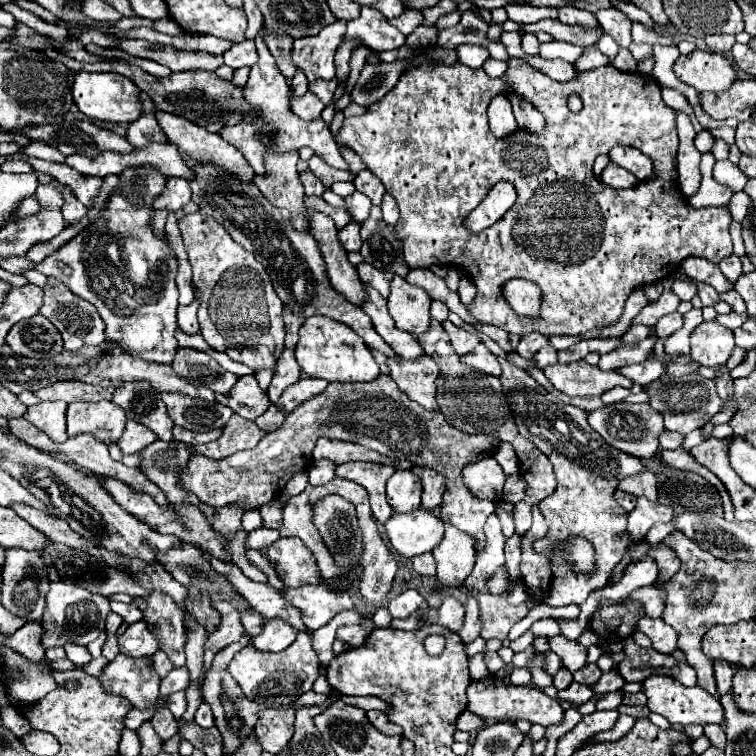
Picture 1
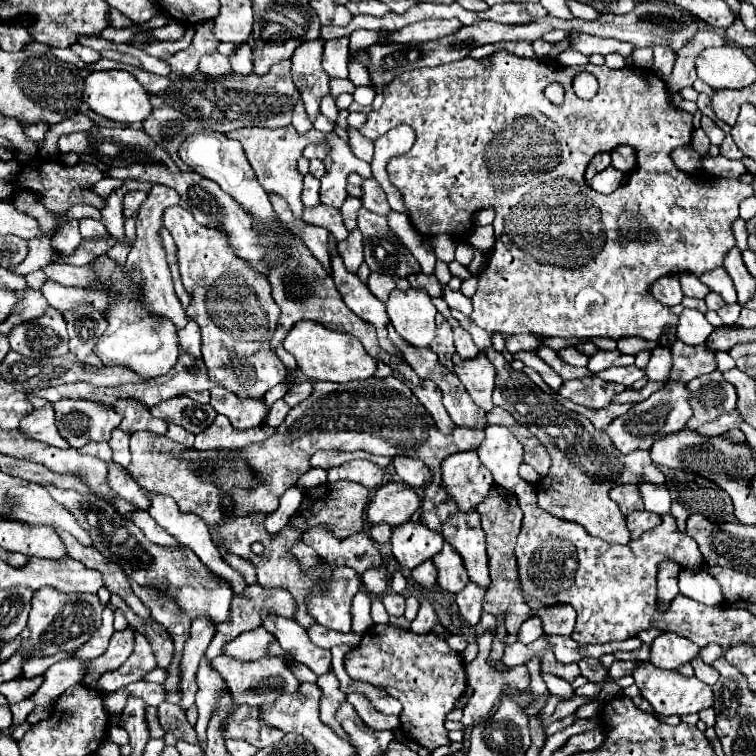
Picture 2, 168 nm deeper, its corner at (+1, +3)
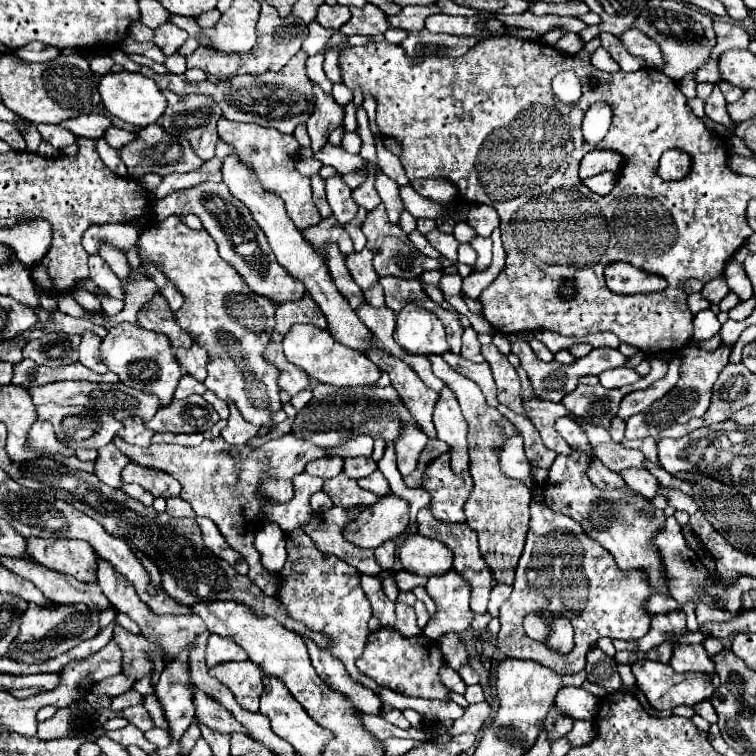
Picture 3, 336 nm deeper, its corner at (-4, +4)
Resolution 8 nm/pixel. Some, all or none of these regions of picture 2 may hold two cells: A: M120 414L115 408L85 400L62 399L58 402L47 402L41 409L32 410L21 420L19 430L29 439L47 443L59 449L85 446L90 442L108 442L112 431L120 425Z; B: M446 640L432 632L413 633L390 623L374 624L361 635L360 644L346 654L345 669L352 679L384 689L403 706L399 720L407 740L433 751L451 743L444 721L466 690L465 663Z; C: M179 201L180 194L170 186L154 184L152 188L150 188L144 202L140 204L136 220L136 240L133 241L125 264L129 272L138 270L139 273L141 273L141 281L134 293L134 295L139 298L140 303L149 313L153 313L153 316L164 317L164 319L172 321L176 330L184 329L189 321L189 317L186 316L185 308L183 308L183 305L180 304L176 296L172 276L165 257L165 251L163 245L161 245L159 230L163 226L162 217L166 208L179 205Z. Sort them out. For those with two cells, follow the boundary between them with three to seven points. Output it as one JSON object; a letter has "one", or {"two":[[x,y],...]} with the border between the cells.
{"A":{"two":[[52,403],[57,431],[70,447]]},"B":"one","C":"one"}

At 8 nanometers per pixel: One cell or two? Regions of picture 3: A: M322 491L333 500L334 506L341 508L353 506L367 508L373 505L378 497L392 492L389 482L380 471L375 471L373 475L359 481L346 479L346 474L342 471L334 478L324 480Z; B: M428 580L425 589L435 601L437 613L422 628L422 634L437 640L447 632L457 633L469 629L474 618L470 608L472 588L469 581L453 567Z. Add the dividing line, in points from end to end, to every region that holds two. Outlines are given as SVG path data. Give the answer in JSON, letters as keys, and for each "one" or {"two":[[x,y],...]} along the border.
{"A":{"two":[[358,481],[357,483],[360,486],[368,489],[377,497]]},"B":"one"}

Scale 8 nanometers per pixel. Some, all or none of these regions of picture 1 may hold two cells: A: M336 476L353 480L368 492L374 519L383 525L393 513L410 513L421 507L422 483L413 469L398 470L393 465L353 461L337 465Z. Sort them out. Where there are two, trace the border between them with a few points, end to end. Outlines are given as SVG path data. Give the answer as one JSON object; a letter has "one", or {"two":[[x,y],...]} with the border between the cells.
{"A":{"two":[[396,469],[385,484],[385,498],[389,507],[394,512]]}}

